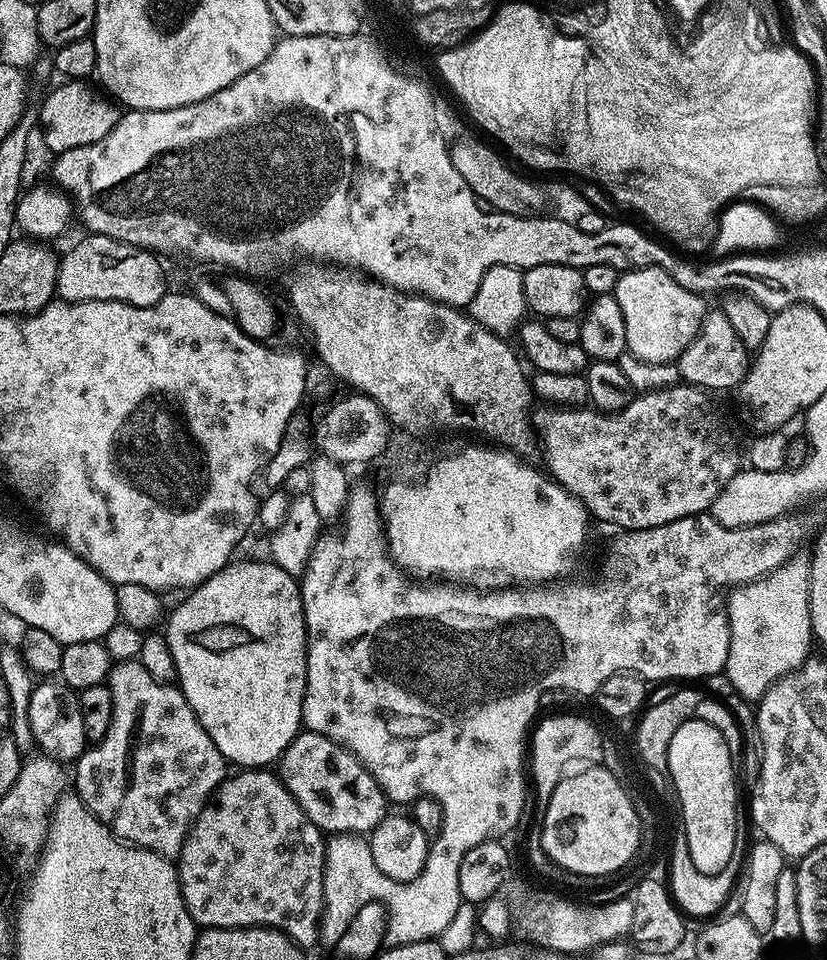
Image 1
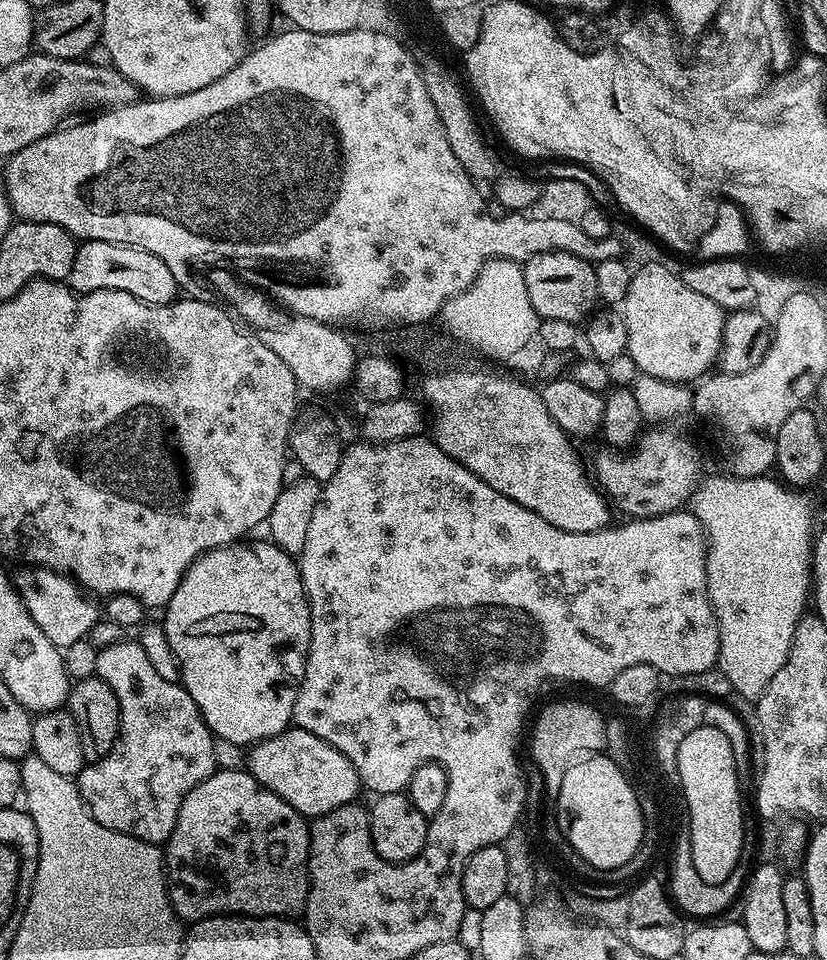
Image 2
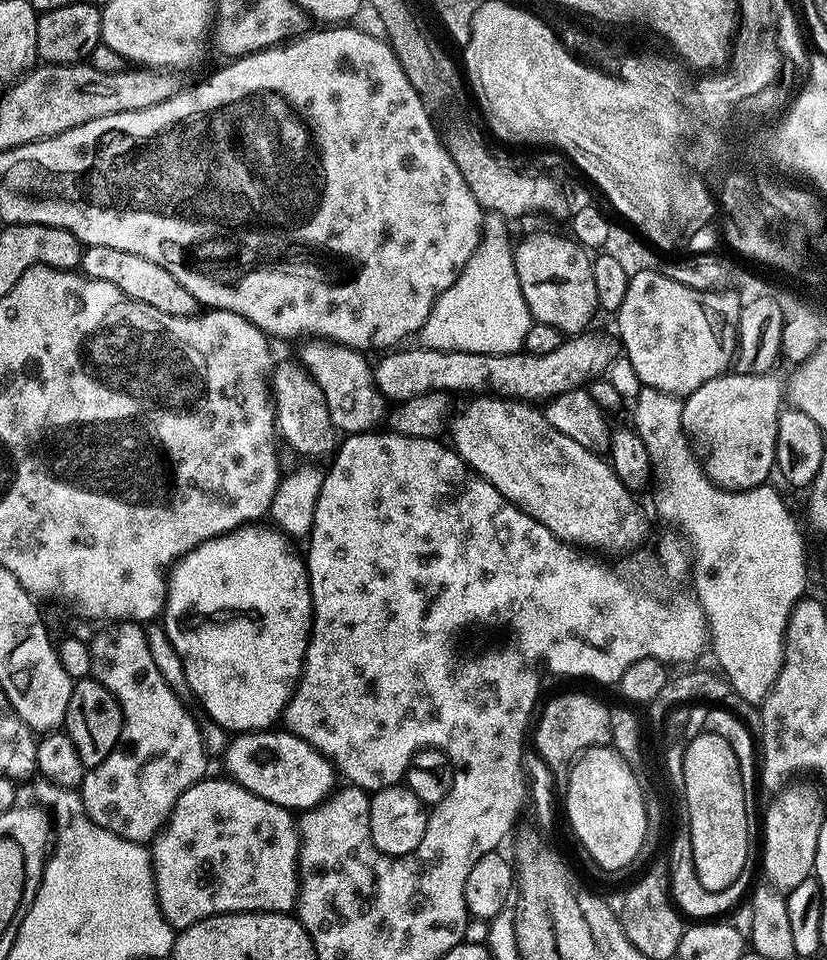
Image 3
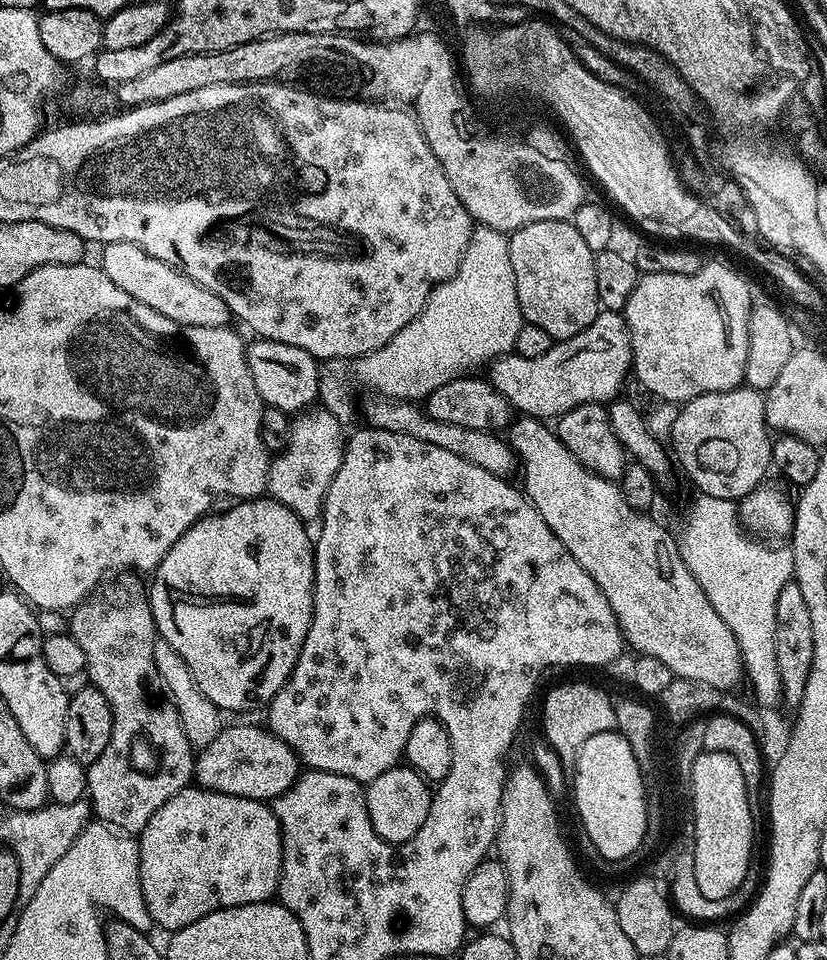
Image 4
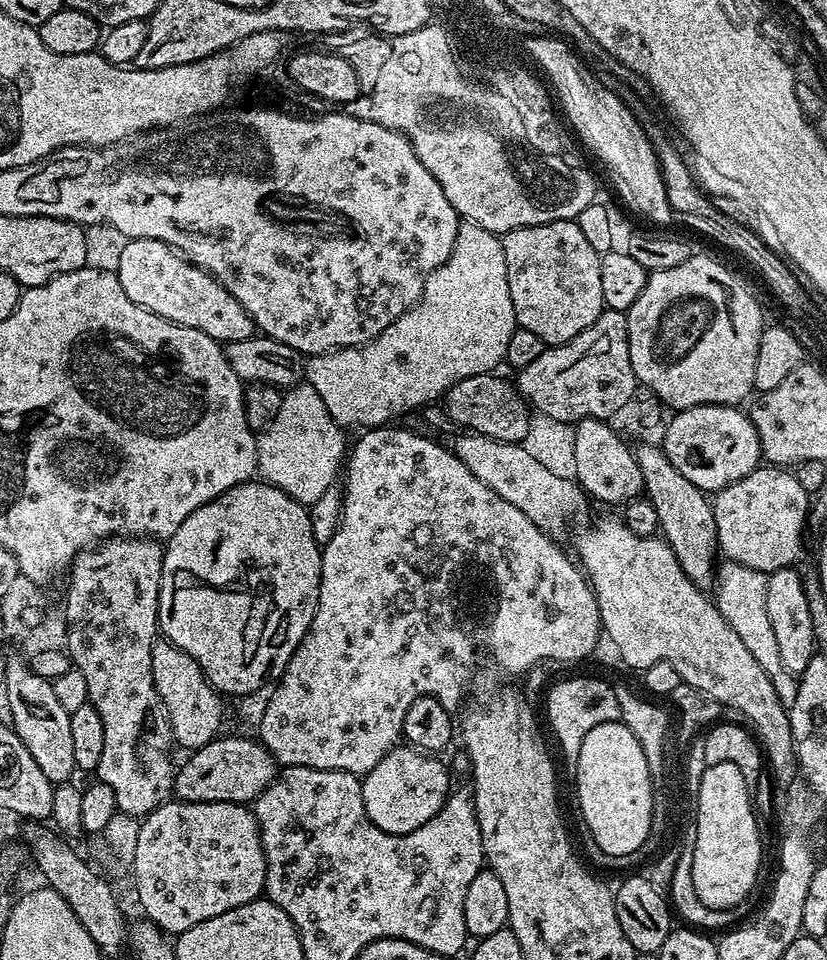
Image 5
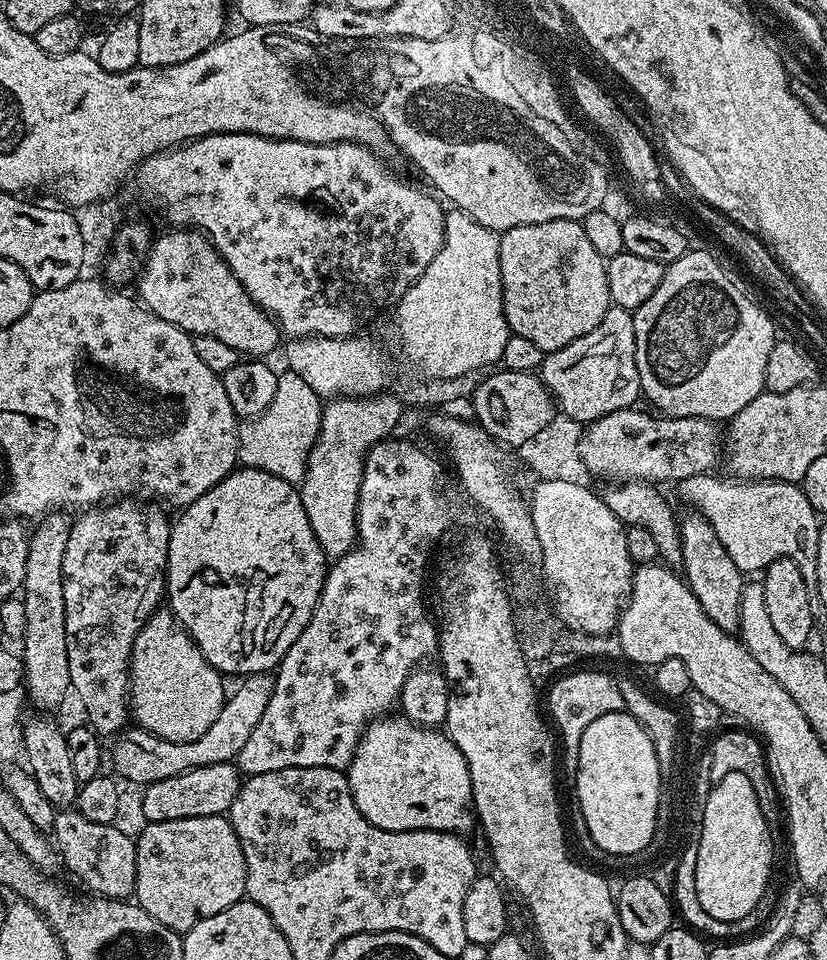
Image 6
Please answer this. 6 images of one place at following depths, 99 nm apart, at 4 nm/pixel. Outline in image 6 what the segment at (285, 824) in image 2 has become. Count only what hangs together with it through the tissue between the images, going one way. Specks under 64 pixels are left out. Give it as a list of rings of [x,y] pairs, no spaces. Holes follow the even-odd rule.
[[[227,815],[174,818],[170,822],[148,822],[143,826],[140,836],[135,837],[138,874],[134,900],[150,918],[158,918],[162,926],[183,934],[202,922],[202,918],[210,918],[245,899],[248,867],[238,834]]]

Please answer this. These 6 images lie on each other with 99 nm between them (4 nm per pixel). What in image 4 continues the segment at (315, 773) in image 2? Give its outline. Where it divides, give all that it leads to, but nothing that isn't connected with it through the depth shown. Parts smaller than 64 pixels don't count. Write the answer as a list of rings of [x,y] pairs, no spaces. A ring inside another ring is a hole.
[[[232,724],[221,727],[218,738],[210,742],[210,746],[199,749],[196,756],[196,766],[194,769],[194,780],[199,787],[209,788],[222,794],[234,794],[238,798],[250,798],[251,800],[262,800],[271,802],[277,796],[281,796],[296,781],[300,775],[302,765],[296,751],[282,738],[278,738],[267,727],[255,728],[252,724]]]

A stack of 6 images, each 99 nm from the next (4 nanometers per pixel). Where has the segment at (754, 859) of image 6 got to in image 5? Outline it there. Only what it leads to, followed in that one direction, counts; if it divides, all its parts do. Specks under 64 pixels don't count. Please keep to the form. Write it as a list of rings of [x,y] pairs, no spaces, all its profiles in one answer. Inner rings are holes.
[[[718,762],[705,767],[697,794],[697,841],[694,844],[694,894],[699,894],[716,911],[739,909],[745,899],[753,895],[756,879],[760,876],[760,837],[762,831],[756,821],[757,809],[752,799],[752,789],[734,762]]]

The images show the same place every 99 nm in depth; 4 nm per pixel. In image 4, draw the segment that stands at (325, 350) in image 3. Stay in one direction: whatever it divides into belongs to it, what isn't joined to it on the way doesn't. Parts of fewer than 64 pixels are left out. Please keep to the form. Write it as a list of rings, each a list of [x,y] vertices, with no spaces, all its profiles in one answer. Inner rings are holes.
[[[372,399],[374,400],[370,401],[364,408],[364,416],[368,419],[365,421],[373,428],[390,430],[398,434],[406,434],[410,438],[418,438],[422,442],[430,442],[430,446],[439,446],[441,450],[450,450],[450,454],[458,454],[458,458],[466,458],[466,462],[474,462],[474,466],[482,466],[482,470],[490,470],[490,474],[495,476],[508,478],[511,477],[511,472],[517,471],[518,461],[516,453],[512,451],[512,445],[503,435],[497,434],[495,431],[470,430],[466,426],[454,426],[450,422],[438,422],[434,418],[430,418],[427,411],[422,410],[419,403],[409,402],[406,399]]]

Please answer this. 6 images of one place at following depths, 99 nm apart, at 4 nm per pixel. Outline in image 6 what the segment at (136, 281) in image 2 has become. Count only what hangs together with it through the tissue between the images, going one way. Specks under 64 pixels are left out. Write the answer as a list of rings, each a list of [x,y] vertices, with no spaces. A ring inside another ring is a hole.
[[[199,230],[168,231],[172,232],[153,241],[142,264],[138,285],[144,307],[193,337],[213,336],[245,357],[270,355],[282,340],[276,321],[244,292],[207,235]]]

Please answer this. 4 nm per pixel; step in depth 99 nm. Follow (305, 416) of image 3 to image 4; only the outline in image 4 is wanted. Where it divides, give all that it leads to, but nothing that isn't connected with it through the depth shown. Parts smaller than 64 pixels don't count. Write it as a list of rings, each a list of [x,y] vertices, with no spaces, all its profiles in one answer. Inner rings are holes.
[[[256,338],[247,345],[248,365],[250,366],[250,378],[254,378],[254,386],[258,390],[261,400],[269,408],[277,408],[287,414],[299,414],[311,409],[317,403],[320,395],[320,369],[316,357],[311,356],[306,350],[298,346],[286,346],[286,342],[274,342]]]

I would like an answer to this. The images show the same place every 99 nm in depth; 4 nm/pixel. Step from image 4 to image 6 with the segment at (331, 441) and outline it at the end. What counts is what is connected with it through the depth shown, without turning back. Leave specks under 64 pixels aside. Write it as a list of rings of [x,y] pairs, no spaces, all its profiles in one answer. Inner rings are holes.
[[[284,370],[275,381],[277,394],[272,404],[260,416],[245,419],[239,425],[241,465],[266,470],[294,485],[299,485],[308,473],[308,461],[320,433],[324,404],[303,378]]]

